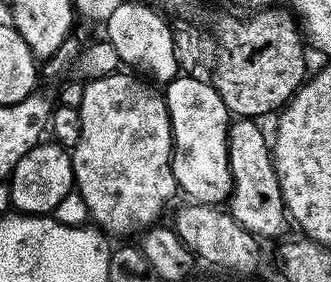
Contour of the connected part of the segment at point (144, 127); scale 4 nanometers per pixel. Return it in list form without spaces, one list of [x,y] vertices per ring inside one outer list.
[[[121,70],[113,76],[89,80],[78,96],[78,107],[82,118],[82,138],[71,149],[74,188],[84,199],[88,212],[105,233],[113,232],[120,238],[128,238],[131,232],[155,225],[164,212],[168,200],[178,196],[174,170],[172,169],[172,127],[165,93],[151,88],[144,80],[135,80],[127,71]]]

